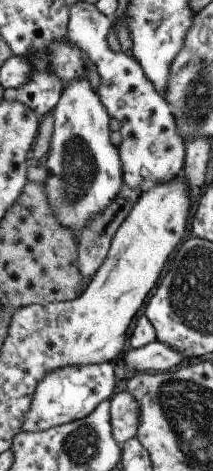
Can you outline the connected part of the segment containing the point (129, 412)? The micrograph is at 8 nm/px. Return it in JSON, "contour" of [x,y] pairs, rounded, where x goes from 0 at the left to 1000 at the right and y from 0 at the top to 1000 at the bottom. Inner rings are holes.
{"contour":[[[606,830],[531,839],[516,849],[526,924],[559,947],[638,926],[657,898],[657,858]]]}

